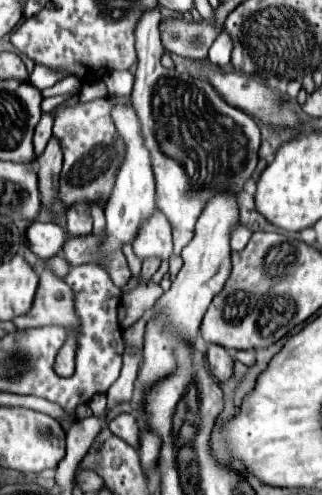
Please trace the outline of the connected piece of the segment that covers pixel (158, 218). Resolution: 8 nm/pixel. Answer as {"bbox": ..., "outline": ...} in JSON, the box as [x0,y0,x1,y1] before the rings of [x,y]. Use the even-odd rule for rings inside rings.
{"bbox":[133,208,173,260],"outline":[[[157,208],[141,224],[141,228],[133,240],[133,250],[139,258],[157,256],[161,260],[167,260],[171,256],[171,250],[173,250],[171,224]]]}

